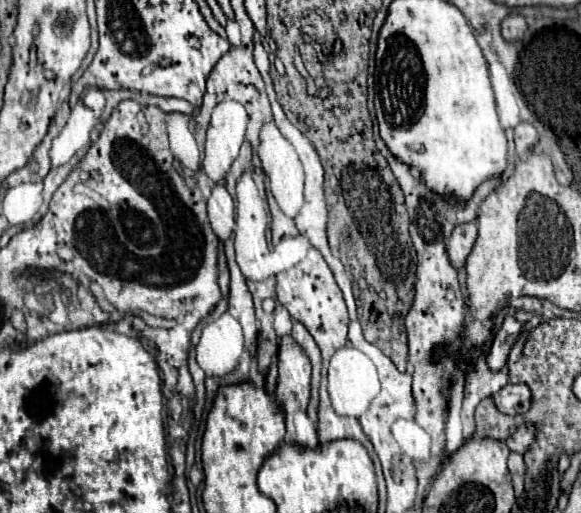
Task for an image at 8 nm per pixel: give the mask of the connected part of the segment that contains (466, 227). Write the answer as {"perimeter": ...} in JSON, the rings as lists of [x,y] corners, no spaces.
{"perimeter":[[[465,222],[453,228],[453,234],[447,242],[447,252],[455,268],[465,266],[465,260],[475,244],[475,238],[477,238],[477,222]]]}

